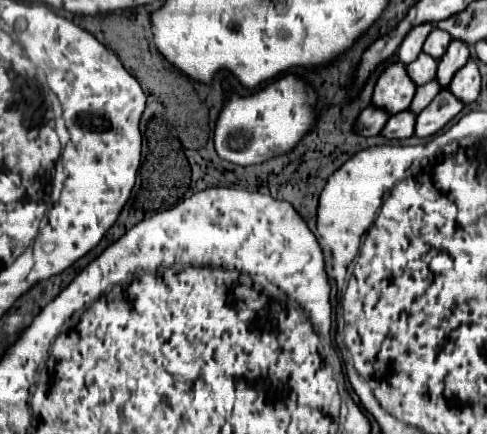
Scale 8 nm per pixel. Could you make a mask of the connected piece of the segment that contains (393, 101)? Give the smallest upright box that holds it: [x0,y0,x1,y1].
[372,63,416,115]

